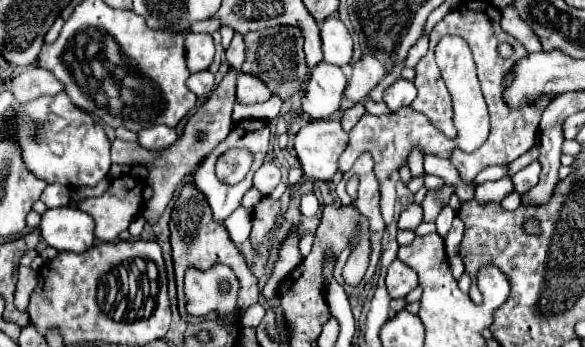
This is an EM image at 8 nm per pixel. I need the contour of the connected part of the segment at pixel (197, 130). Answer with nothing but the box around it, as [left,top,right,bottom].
[112,69,238,225]

